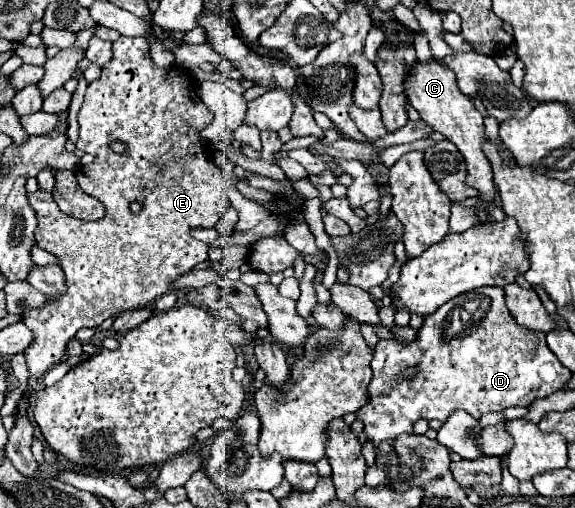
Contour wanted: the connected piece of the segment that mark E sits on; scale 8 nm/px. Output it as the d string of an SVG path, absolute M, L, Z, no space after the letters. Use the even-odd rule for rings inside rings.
M119 37L115 43L113 43L113 61L109 65L103 67L103 73L97 81L89 83L87 87L87 93L85 93L85 101L83 101L83 107L79 111L79 141L77 141L77 147L85 149L87 153L95 153L95 159L93 163L89 163L87 167L79 167L77 169L77 179L79 179L79 185L81 189L88 195L93 195L97 199L101 199L105 203L105 217L103 219L97 219L97 221L81 221L81 219L75 219L71 215L65 215L57 203L53 201L51 193L49 191L35 191L35 193L27 193L27 201L29 205L35 209L35 215L37 215L37 229L35 229L35 243L55 255L61 263L61 269L65 271L65 279L67 279L67 293L59 299L49 299L47 305L43 309L29 309L23 313L23 323L33 331L33 343L31 347L25 349L25 359L27 359L27 369L29 369L29 379L27 379L27 389L25 393L21 395L21 401L31 395L37 387L37 381L39 377L49 371L53 365L57 365L61 361L61 357L65 355L65 347L69 343L69 339L75 337L75 333L81 329L81 327L97 327L101 325L107 317L115 317L115 315L121 315L123 311L131 311L131 309L143 309L143 307L149 307L151 303L155 303L159 297L163 297L165 293L169 293L169 283L173 283L173 279L177 279L179 275L191 271L197 263L203 263L207 261L207 249L209 245L207 243L201 243L197 239L191 237L191 231L193 229L201 229L201 227L215 227L219 223L219 219L223 217L223 213L227 211L229 207L229 199L225 195L225 179L219 171L219 167L209 159L205 147L199 143L199 131L213 119L213 113L205 107L205 103L199 99L197 95L197 89L195 89L197 81L183 69L161 69L157 67L153 61L151 61L151 55L149 55L149 43L143 39L143 37ZM111 141L123 141L127 145L127 151L123 155L117 155L109 149ZM133 201L141 201L143 203L143 209L139 213L133 213L131 211L131 203Z

